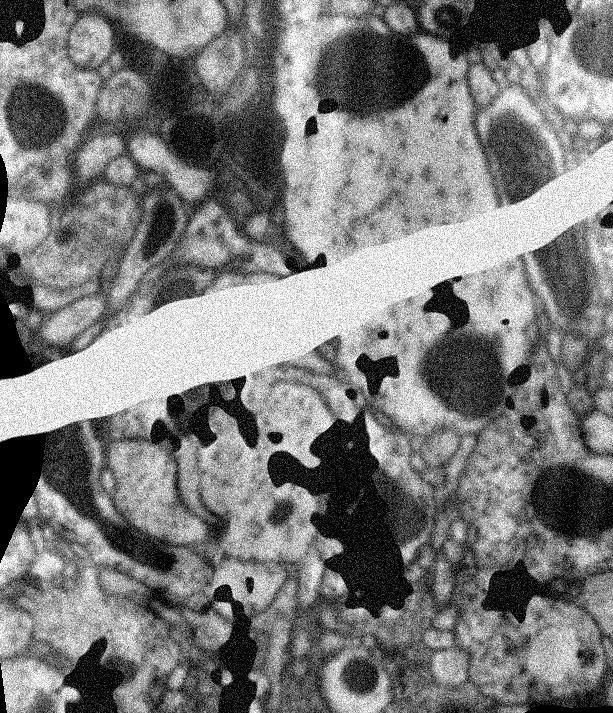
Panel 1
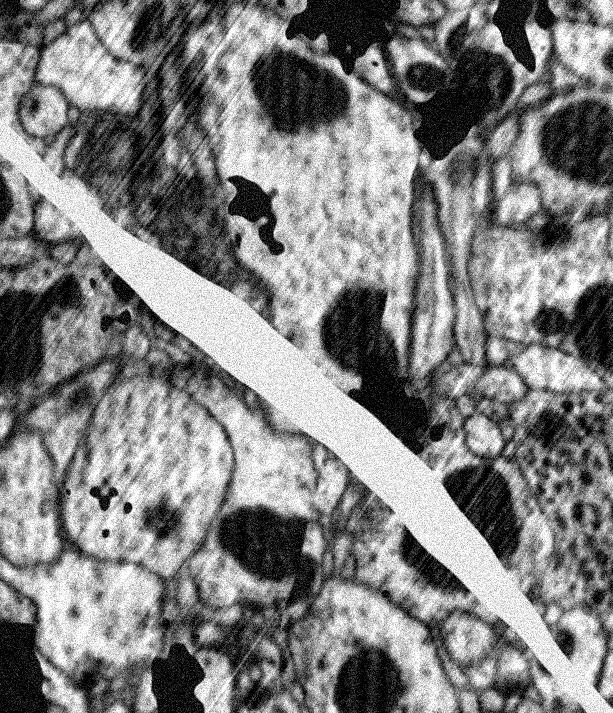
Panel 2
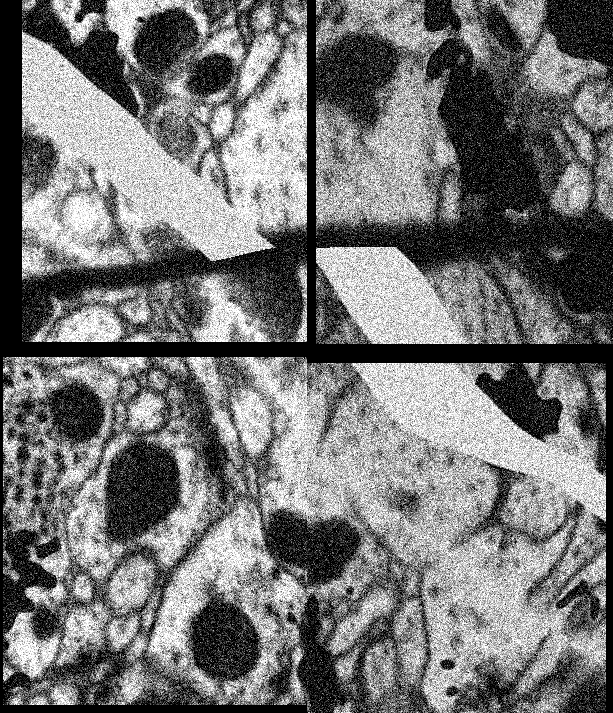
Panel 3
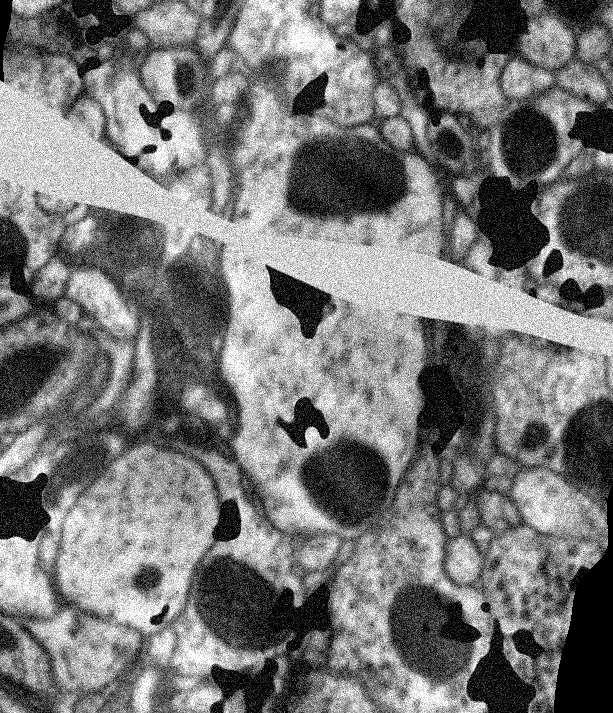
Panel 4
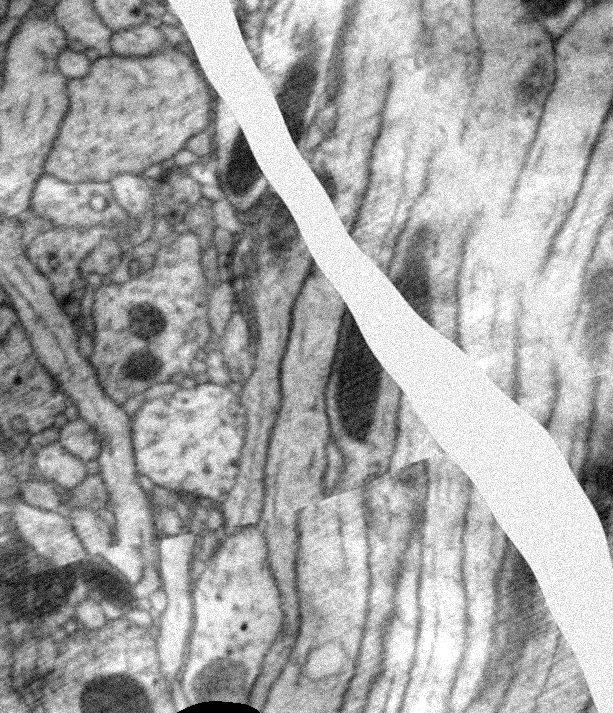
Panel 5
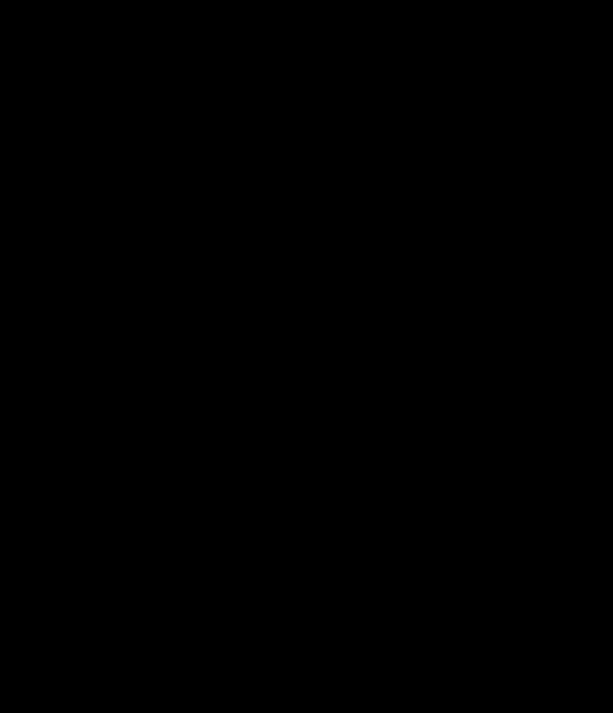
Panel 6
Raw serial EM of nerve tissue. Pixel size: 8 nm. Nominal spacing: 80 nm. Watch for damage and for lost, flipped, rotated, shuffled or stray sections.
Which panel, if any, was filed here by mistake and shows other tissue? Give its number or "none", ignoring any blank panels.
5

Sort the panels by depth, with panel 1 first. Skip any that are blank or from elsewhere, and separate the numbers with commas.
1, 4, 2, 3

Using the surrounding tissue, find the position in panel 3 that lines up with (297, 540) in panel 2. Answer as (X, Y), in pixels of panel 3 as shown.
(294, 527)

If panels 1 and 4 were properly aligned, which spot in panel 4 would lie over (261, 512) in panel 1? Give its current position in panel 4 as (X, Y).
(126, 574)

